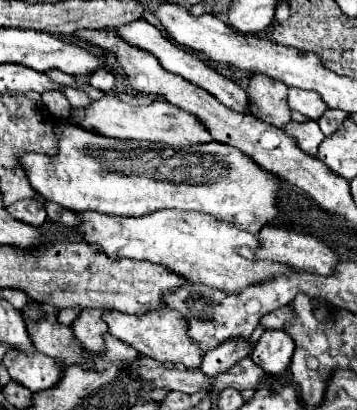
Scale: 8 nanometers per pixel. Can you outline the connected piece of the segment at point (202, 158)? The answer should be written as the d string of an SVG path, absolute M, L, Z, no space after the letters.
M57 123L59 135L59 153L47 157L43 153L25 153L21 159L31 187L43 197L53 203L59 203L63 209L69 211L99 211L107 215L119 217L141 217L159 209L183 209L183 211L199 211L213 215L221 221L233 223L235 227L259 233L269 221L273 221L277 211L277 199L281 193L281 179L265 169L261 169L251 157L243 151L211 141L191 147L171 147L165 143L153 141L123 141L123 139L109 139L93 131L85 131L71 123Z

